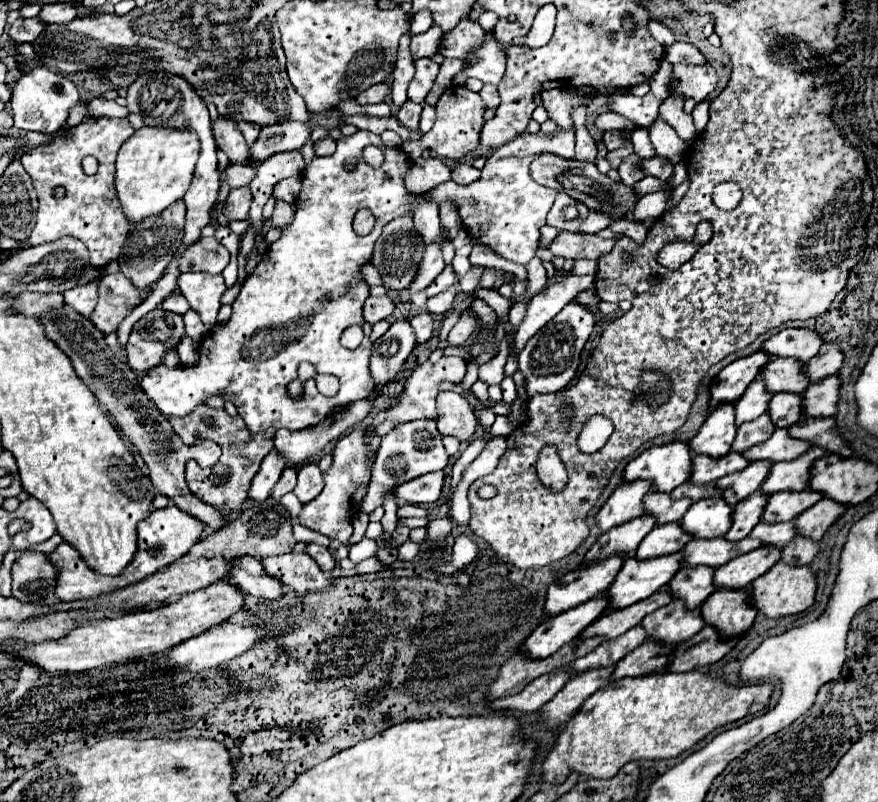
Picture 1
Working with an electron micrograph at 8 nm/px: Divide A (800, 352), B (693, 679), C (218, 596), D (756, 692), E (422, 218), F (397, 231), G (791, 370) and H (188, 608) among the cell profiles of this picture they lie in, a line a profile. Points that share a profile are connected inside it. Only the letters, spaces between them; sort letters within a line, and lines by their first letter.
A
B D
C H
E
F
G

